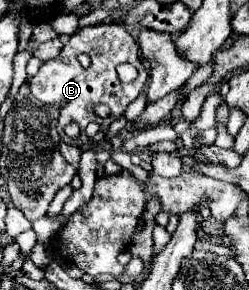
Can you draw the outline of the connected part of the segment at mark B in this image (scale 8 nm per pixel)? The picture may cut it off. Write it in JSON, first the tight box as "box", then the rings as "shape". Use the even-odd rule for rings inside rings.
{"box":[28,21,148,147],"shape":[[[110,21],[110,23],[96,23],[96,25],[88,25],[88,27],[82,27],[78,29],[70,39],[66,39],[64,43],[64,49],[60,53],[60,57],[52,59],[52,61],[46,61],[38,75],[34,75],[28,83],[30,83],[30,91],[32,95],[42,101],[44,105],[56,105],[60,109],[60,117],[58,117],[58,133],[62,137],[64,143],[70,143],[70,145],[76,145],[76,147],[82,147],[82,145],[92,145],[92,143],[100,143],[106,133],[108,133],[108,127],[112,121],[116,121],[124,111],[126,107],[142,93],[144,85],[146,85],[146,79],[148,79],[148,73],[140,61],[140,47],[138,43],[134,41],[134,37],[126,31],[124,23],[118,23],[118,21]],[[80,53],[86,53],[90,57],[90,67],[84,69],[78,61],[78,55]],[[120,63],[132,63],[136,69],[138,69],[138,77],[124,85],[120,79],[118,79],[118,73],[116,73],[116,67]],[[98,103],[104,103],[110,107],[110,117],[108,119],[100,119],[96,113],[94,113],[94,107]],[[68,123],[78,123],[80,125],[80,137],[78,139],[70,139],[66,133],[64,133],[64,127]],[[88,123],[98,123],[100,125],[100,131],[98,135],[94,137],[88,137],[84,133],[86,125]]]}

